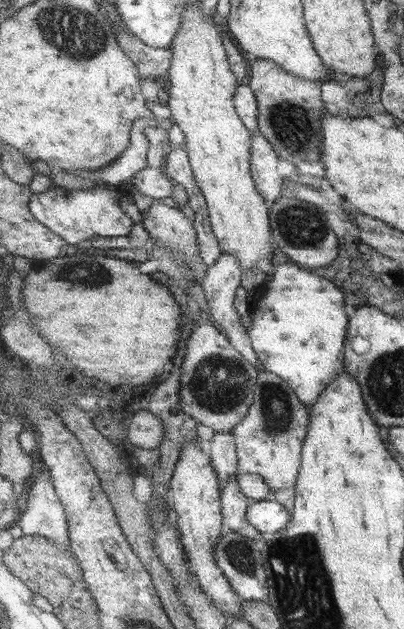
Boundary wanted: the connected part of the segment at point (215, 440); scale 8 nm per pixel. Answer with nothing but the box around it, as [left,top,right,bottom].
[208,431,239,492]

